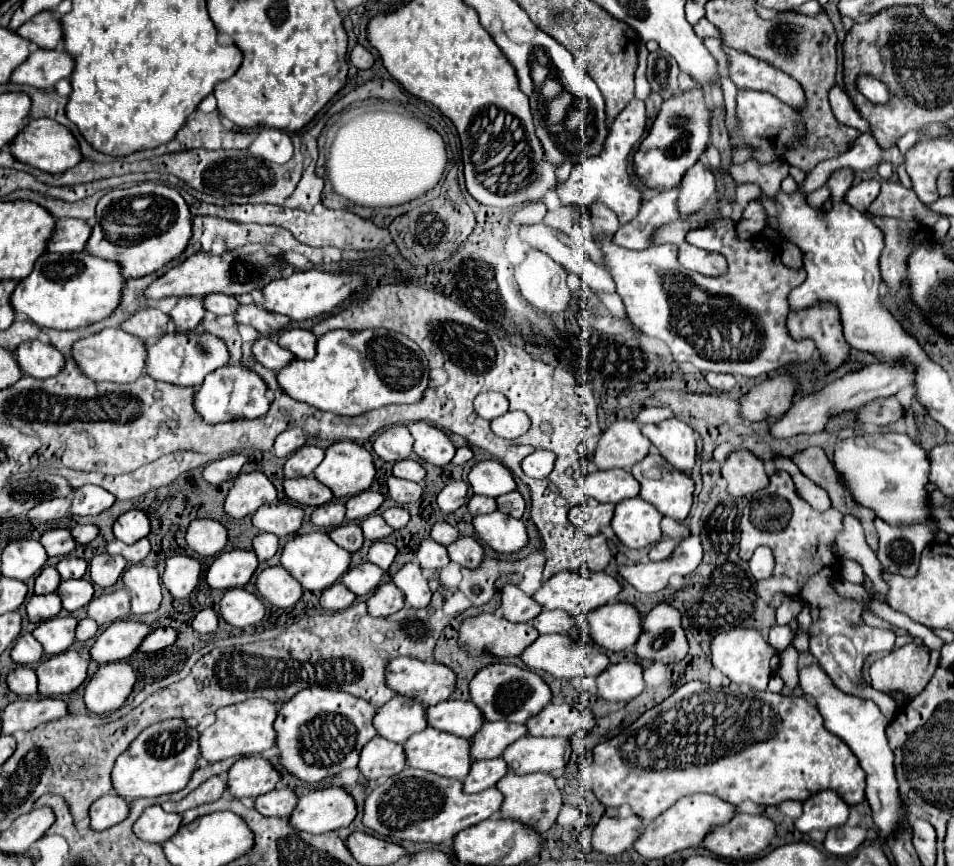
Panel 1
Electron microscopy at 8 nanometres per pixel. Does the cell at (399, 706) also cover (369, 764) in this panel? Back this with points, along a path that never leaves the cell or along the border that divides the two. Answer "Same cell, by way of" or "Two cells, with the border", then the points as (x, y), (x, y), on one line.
Two cells, with the border (377, 734), (380, 734), (384, 739), (389, 739), (394, 743), (404, 745)

